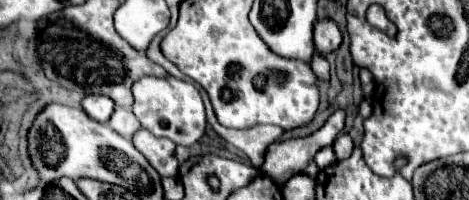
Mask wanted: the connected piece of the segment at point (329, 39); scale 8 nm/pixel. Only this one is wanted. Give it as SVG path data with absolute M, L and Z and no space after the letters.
M324 19L314 25L314 47L318 53L328 55L336 51L340 43L342 43L342 35L332 19Z

